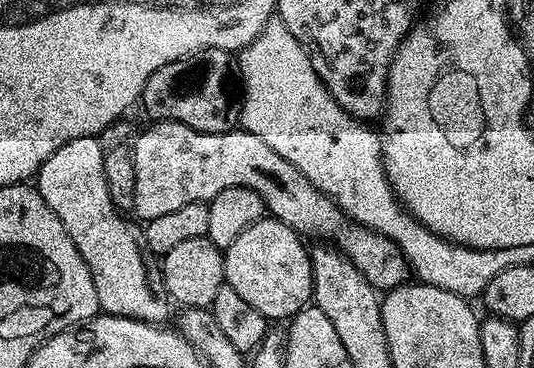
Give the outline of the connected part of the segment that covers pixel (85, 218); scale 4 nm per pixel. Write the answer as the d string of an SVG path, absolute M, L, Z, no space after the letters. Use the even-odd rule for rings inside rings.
M81 137L64 143L38 168L38 194L52 207L56 219L64 223L68 239L76 243L76 251L92 271L96 283L98 308L112 317L127 317L149 325L165 326L172 302L166 295L162 271L146 245L141 224L133 225L123 210L112 203L108 195L108 179L104 179L106 149L98 137ZM154 260L154 261L153 261Z

